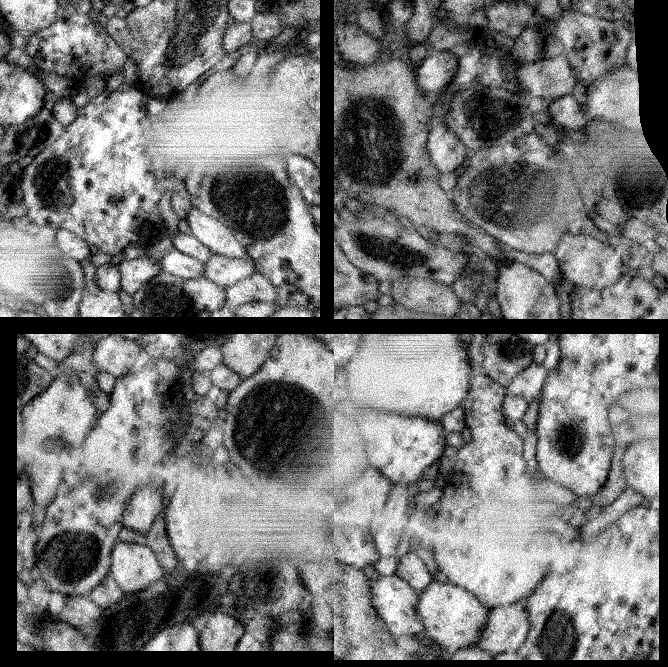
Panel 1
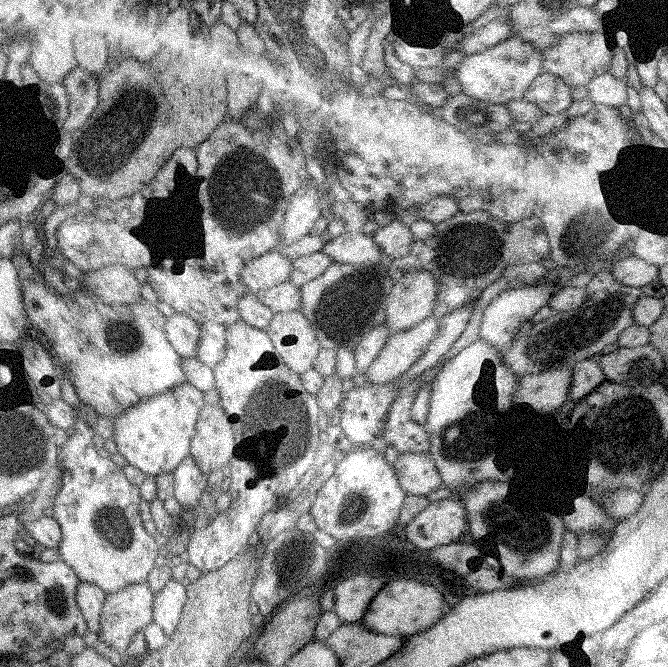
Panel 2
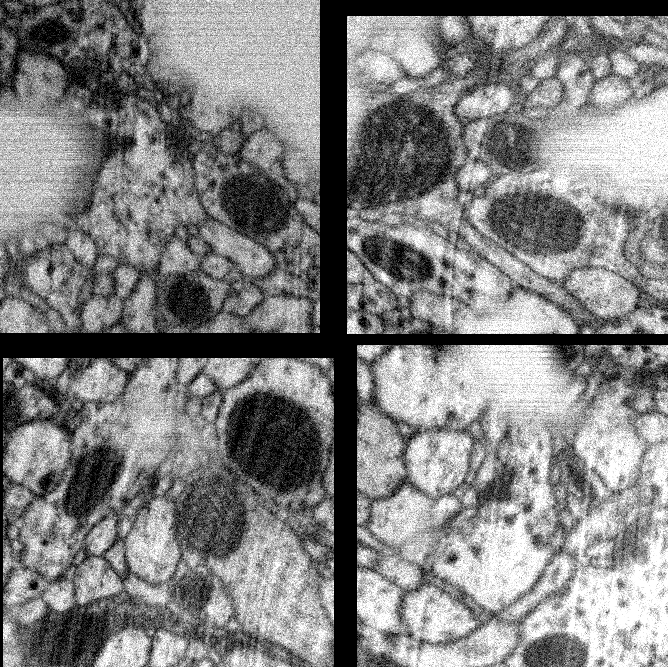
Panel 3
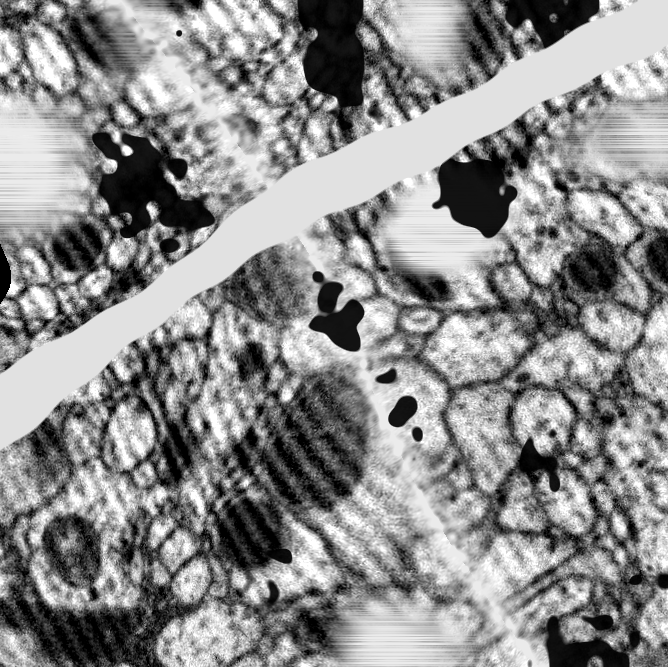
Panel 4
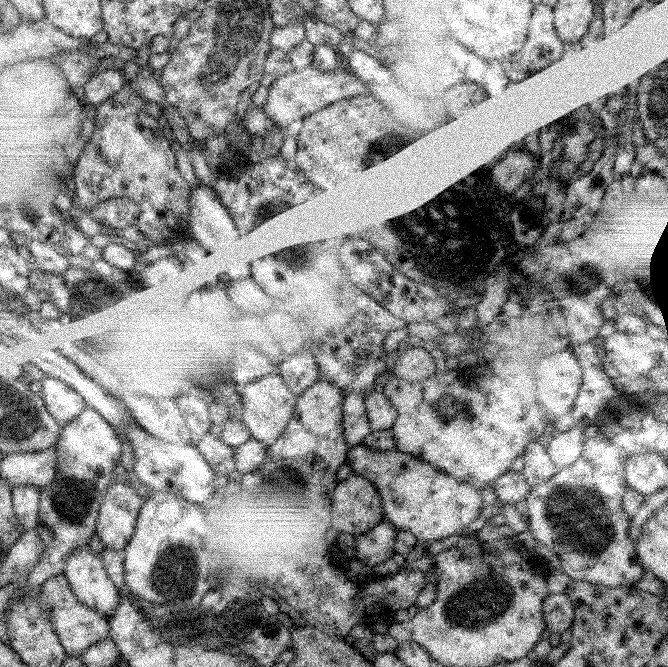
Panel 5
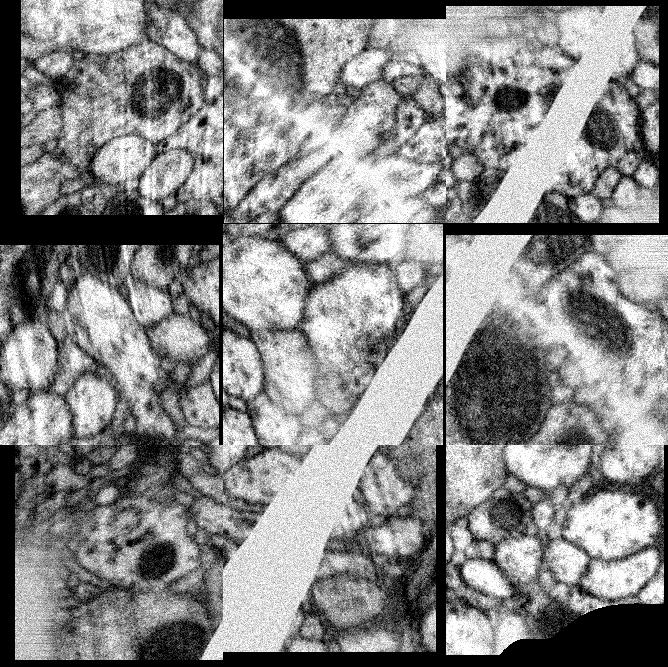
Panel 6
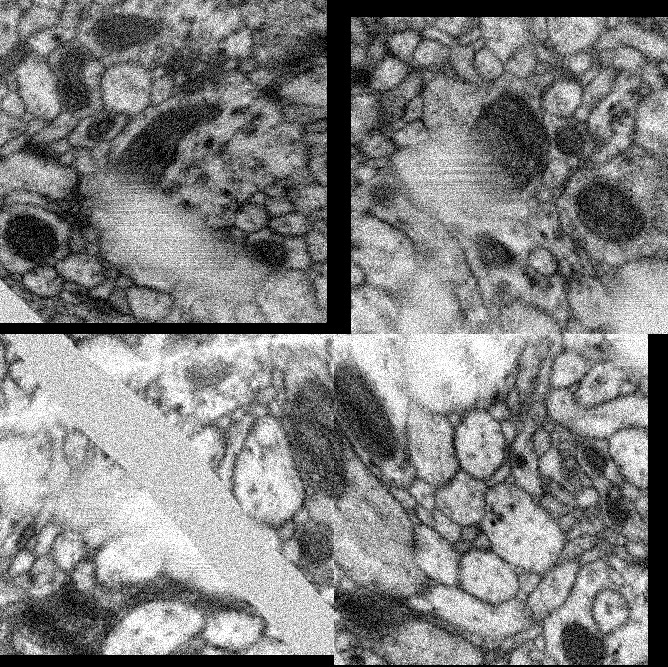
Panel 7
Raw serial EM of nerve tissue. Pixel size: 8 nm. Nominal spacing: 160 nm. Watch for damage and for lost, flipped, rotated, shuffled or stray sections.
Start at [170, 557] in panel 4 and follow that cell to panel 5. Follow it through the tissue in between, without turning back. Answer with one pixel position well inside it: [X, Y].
[117, 517]

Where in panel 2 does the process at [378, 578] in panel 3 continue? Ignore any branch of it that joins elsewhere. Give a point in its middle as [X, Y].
[165, 609]

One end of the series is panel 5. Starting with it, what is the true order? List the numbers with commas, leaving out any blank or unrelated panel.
5, 2, 1, 3, 7, 6, 4

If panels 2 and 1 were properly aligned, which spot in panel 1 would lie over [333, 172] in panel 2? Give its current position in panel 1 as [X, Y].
[158, 181]

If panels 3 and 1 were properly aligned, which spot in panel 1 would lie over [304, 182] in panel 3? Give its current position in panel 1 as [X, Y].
[304, 184]

